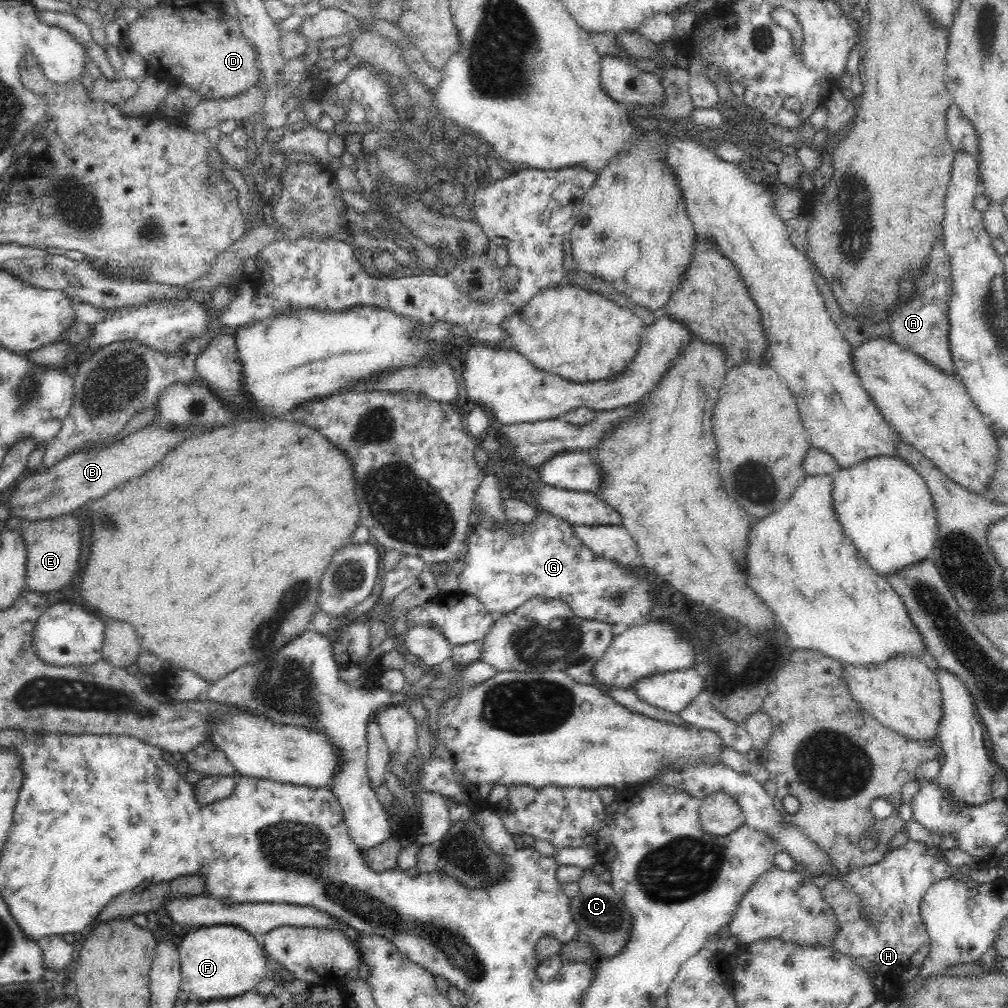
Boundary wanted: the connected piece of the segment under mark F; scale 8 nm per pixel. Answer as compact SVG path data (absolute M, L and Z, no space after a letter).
M210 925L207 927L202 927L196 929L196 932L188 934L184 939L181 940L180 947L178 948L178 958L180 961L180 988L184 990L189 996L189 999L200 1000L200 1001L213 1001L213 1000L224 1000L234 997L239 997L245 992L252 991L255 986L267 978L266 976L266 957L265 951L261 945L261 940L259 937L254 937L247 931L244 931L234 925Z

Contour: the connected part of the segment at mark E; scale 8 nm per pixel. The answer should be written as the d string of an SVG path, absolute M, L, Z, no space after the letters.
M75 515L28 521L20 531L24 539L25 588L35 593L48 594L66 586L78 570L80 556L80 524Z

